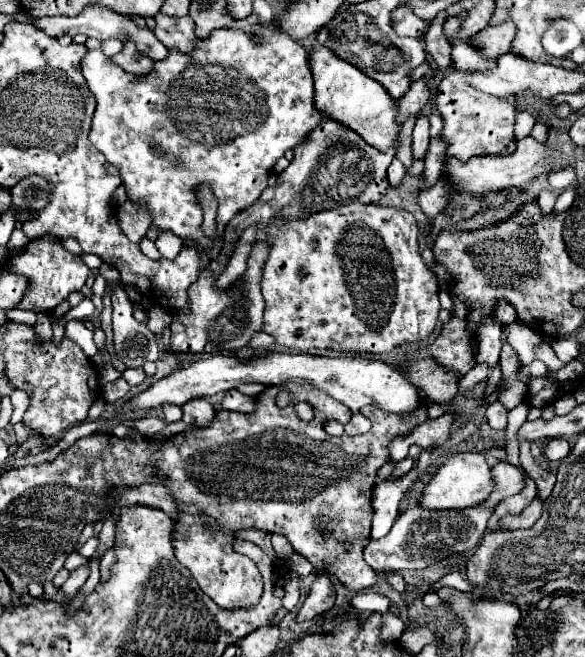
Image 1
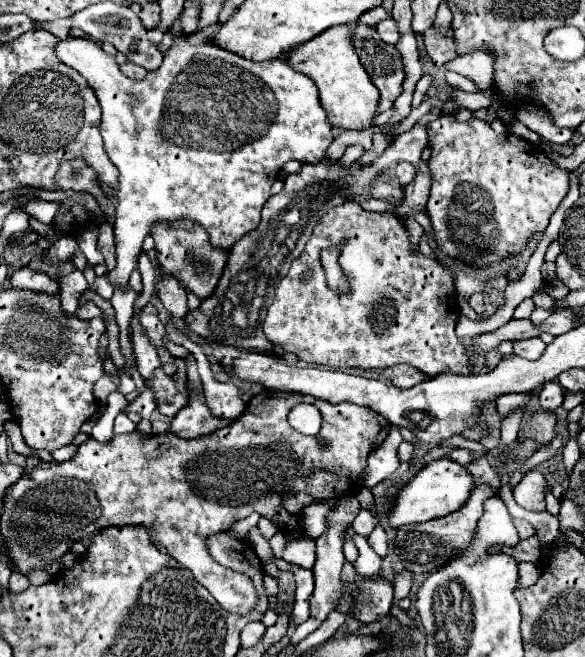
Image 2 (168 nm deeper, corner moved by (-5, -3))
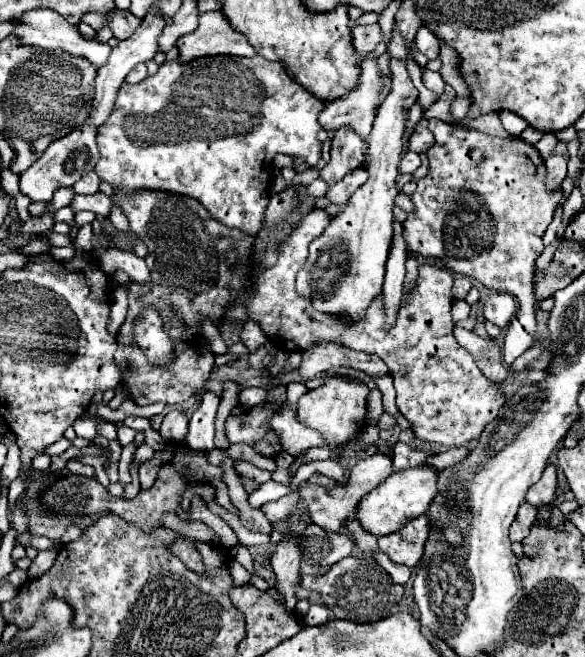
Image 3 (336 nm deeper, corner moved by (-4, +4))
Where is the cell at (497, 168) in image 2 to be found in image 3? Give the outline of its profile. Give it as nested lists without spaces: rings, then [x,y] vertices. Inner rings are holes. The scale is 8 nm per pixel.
[[[429,119],[429,131],[435,135],[435,145],[427,151],[429,173],[417,181],[417,189],[411,195],[415,209],[405,219],[407,249],[425,257],[439,257],[447,269],[475,277],[489,289],[509,291],[519,297],[519,315],[511,319],[503,339],[503,361],[511,365],[537,339],[533,265],[543,253],[541,237],[563,197],[561,187],[547,189],[545,161],[533,145],[521,141],[519,137],[491,137],[475,129],[455,127],[441,119]]]

